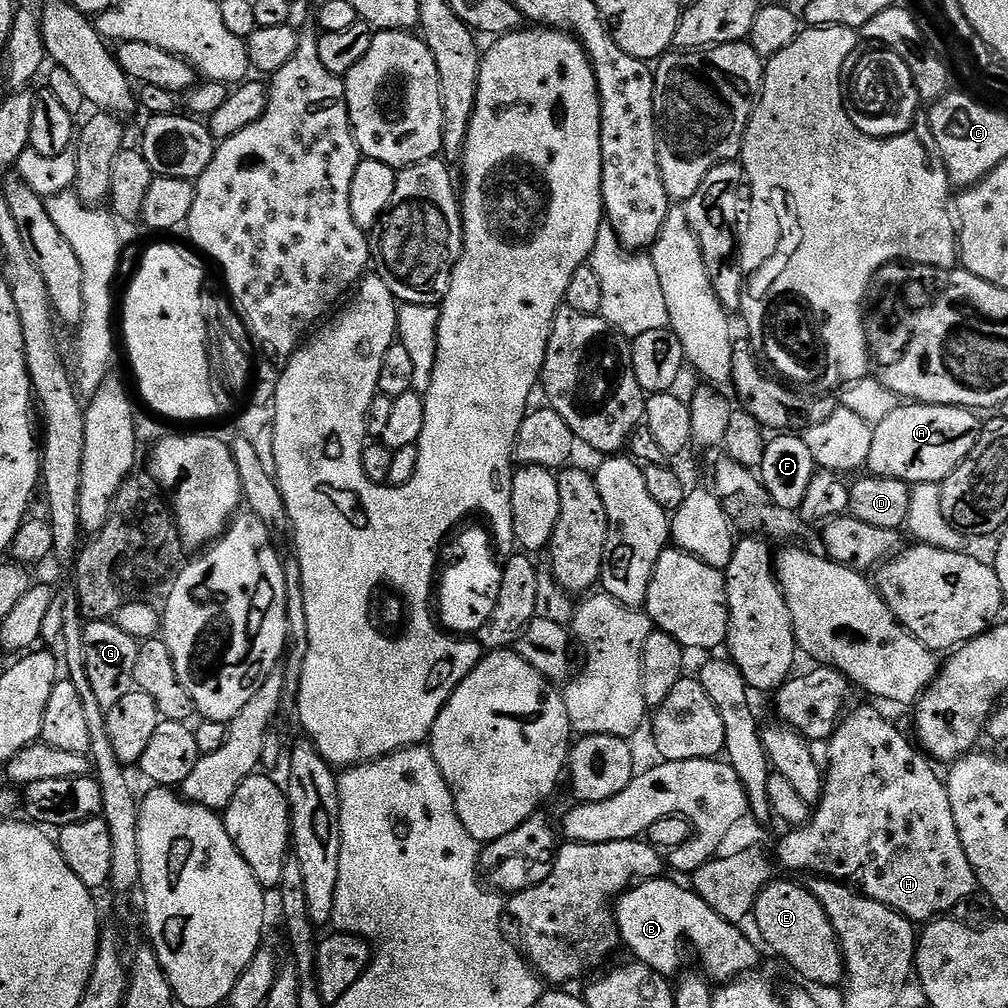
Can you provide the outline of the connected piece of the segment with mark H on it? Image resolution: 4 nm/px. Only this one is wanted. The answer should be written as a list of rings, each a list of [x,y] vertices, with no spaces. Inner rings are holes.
[[[853,707],[851,711],[847,713],[841,719],[840,723],[836,726],[836,731],[833,732],[831,740],[827,741],[828,746],[828,767],[826,769],[826,775],[824,778],[824,793],[820,795],[820,802],[819,804],[815,805],[814,811],[808,817],[808,823],[802,824],[796,827],[793,827],[791,830],[788,830],[788,833],[785,834],[784,837],[780,840],[780,845],[776,848],[776,856],[775,859],[778,861],[780,859],[780,864],[784,868],[789,868],[790,871],[796,872],[804,872],[803,874],[823,874],[825,877],[829,877],[835,881],[839,882],[847,882],[849,885],[855,886],[864,896],[878,901],[878,903],[884,904],[886,907],[892,908],[896,912],[900,912],[901,915],[905,916],[906,919],[919,922],[919,920],[924,920],[923,922],[931,922],[941,914],[952,914],[952,912],[956,908],[956,900],[968,900],[971,898],[975,892],[978,892],[978,885],[976,883],[976,875],[974,874],[974,870],[970,866],[970,862],[966,858],[966,852],[962,850],[962,842],[958,838],[958,828],[954,826],[954,818],[952,817],[952,811],[950,810],[950,798],[948,797],[948,785],[942,779],[941,773],[940,776],[938,773],[935,772],[932,767],[934,767],[933,761],[929,759],[927,755],[911,739],[910,741],[907,740],[906,737],[903,736],[902,733],[899,732],[898,729],[895,728],[894,725],[891,724],[890,721],[887,720],[884,716],[879,716],[878,713],[875,712],[872,708],[856,708]]]

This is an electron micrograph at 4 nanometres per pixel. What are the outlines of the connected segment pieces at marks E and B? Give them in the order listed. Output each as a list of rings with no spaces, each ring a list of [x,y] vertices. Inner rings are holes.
[[[777,879],[761,890],[754,919],[760,936],[801,976],[812,984],[839,985],[845,979],[844,958],[826,910],[799,883]]]
[[[645,879],[621,892],[615,901],[616,929],[620,932],[623,947],[628,947],[639,963],[653,968],[665,978],[675,977],[681,971],[680,943],[684,939],[692,943],[700,959],[699,967],[713,981],[727,982],[751,973],[755,969],[752,967],[760,960],[760,952],[743,932],[744,928],[720,917],[691,887],[683,888],[664,879]]]

